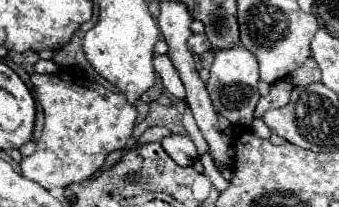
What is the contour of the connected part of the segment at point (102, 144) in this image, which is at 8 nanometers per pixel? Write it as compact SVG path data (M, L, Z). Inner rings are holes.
M67 71L51 75L33 73L31 83L35 98L45 111L45 127L37 141L37 151L21 161L23 177L45 189L87 181L111 151L127 147L137 111L127 103L125 95L105 89L101 83L87 81L83 75L67 75Z

